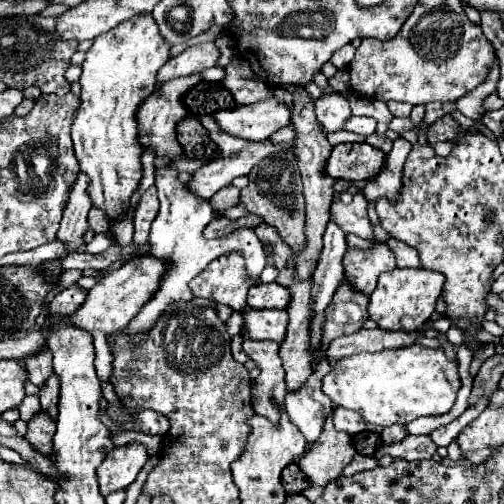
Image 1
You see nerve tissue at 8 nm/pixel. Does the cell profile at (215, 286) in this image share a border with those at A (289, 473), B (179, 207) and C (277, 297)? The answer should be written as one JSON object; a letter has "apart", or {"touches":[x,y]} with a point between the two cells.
{"A":"apart","B":{"touches":[218,257]},"C":{"touches":[248,291]}}

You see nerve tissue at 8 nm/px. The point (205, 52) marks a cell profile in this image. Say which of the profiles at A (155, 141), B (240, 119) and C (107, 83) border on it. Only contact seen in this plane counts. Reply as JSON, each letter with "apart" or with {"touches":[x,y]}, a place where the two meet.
{"A":{"touches":[182,75]},"B":"apart","C":{"touches":[160,69]}}

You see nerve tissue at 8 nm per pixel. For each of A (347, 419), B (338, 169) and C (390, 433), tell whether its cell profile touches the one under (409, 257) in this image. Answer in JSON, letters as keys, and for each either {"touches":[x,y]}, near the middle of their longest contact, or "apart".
{"A":"apart","B":"apart","C":"apart"}

